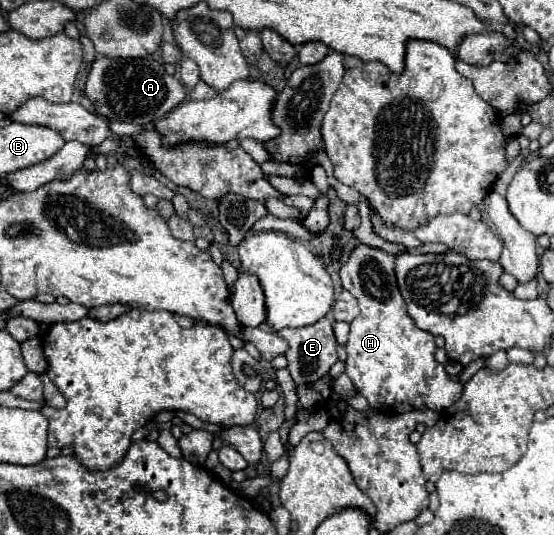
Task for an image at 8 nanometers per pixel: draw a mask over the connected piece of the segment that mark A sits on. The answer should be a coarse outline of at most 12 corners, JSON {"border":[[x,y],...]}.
{"border":[[152,57],[92,63],[84,93],[110,121],[152,127],[186,97]]}

